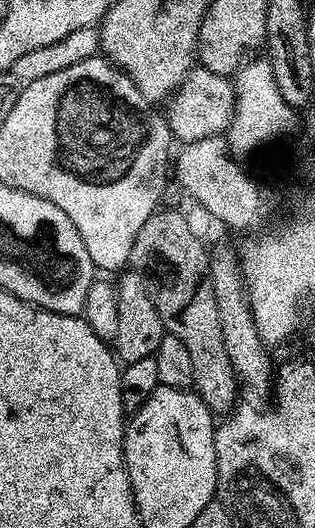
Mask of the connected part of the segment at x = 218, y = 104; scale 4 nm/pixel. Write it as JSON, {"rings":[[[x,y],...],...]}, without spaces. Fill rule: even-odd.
{"rings":[[[197,66],[169,97],[164,105],[163,115],[169,123],[172,139],[181,140],[182,145],[187,145],[208,136],[222,135],[233,120],[236,105],[237,93],[234,81],[228,76],[220,76],[211,70]]]}

